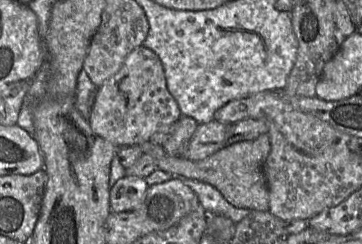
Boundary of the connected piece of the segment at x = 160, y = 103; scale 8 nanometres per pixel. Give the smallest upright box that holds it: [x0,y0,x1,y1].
[88,45,181,147]

